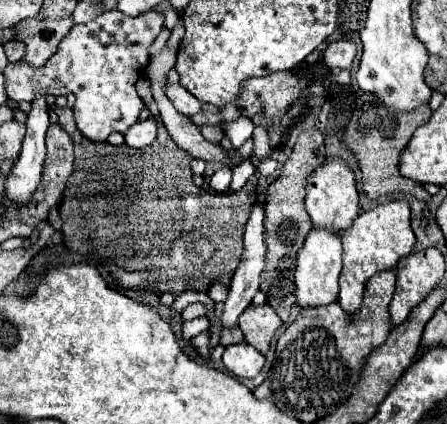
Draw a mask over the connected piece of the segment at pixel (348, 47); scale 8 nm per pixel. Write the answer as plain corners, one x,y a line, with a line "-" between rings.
338,40
338,42
332,42
326,48
326,52
324,52
324,64
328,68
340,68
340,70
346,68
346,70
350,70
354,56
356,56
354,42

